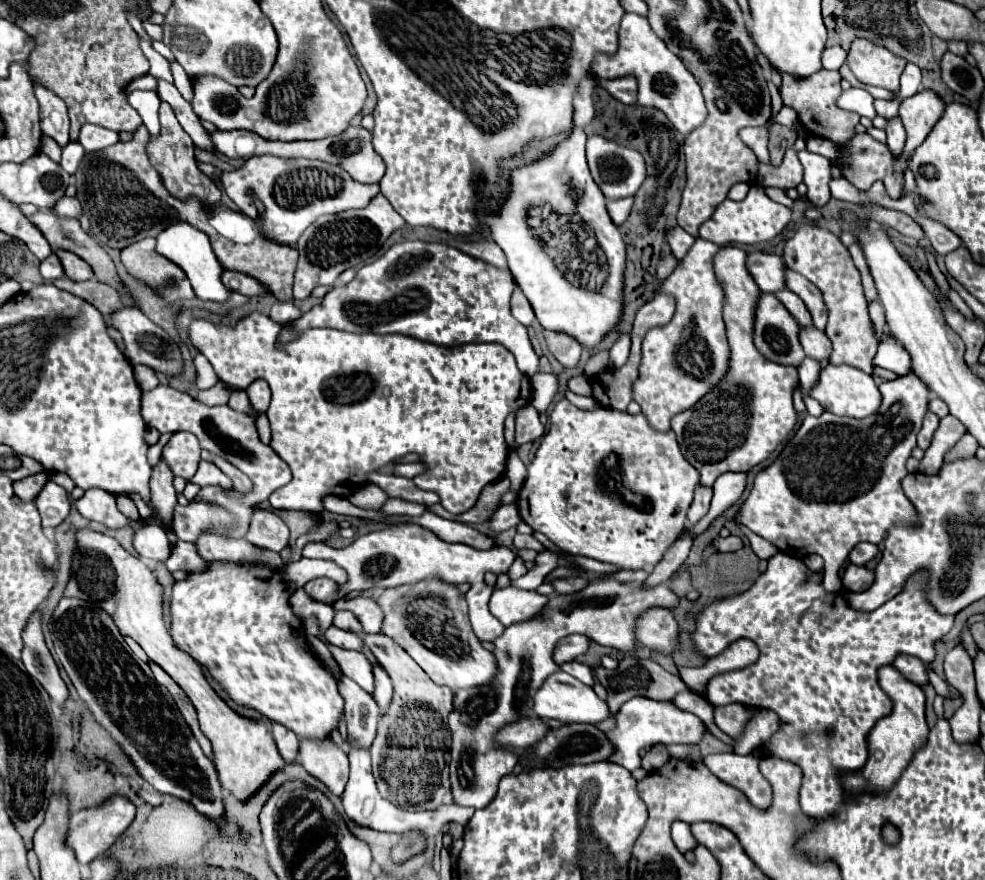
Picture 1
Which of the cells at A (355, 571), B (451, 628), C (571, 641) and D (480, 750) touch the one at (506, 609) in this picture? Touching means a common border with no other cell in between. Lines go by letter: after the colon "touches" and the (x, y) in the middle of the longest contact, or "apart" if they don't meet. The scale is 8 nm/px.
A: touches (490, 611)
B: apart
C: apart
D: touches (531, 617)

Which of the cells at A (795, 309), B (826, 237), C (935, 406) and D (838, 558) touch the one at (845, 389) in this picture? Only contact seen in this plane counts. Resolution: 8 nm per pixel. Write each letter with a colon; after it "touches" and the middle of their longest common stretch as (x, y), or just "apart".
A: apart
B: touches (848, 365)
C: apart
D: touches (863, 417)

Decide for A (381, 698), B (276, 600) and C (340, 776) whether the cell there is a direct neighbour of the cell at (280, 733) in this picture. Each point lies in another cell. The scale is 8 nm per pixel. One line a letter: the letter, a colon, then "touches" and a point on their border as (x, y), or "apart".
A: apart
B: touches (285, 727)
C: touches (298, 750)

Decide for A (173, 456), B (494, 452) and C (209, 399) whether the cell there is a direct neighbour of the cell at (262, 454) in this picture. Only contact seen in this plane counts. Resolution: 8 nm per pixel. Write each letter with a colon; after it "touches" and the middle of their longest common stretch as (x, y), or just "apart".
A: touches (194, 435)
B: touches (288, 467)
C: touches (209, 405)

